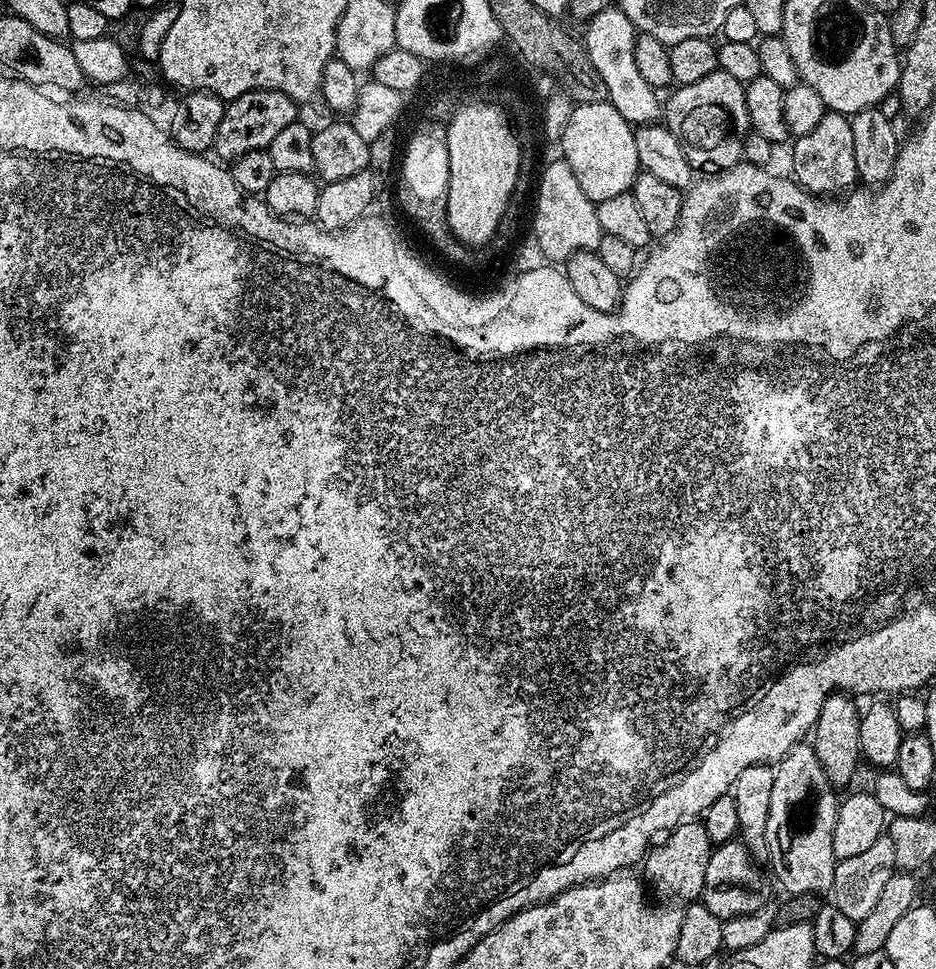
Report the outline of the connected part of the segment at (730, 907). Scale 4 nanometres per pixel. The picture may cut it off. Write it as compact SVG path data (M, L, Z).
M739 839L728 840L725 844L717 844L710 854L710 862L706 862L706 882L702 886L700 900L722 921L738 918L746 914L754 914L764 908L772 896L772 888L768 885L769 877L756 864L751 852Z

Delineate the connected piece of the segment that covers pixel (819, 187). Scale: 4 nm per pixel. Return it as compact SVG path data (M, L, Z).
M825 111L822 122L818 122L810 134L795 137L791 175L804 191L813 196L832 198L847 193L855 185L852 183L857 183L851 124L851 119L842 113Z

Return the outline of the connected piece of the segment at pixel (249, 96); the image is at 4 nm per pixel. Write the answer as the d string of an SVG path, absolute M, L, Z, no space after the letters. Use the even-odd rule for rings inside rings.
M254 90L227 101L222 122L218 122L218 134L212 143L214 152L217 152L215 155L221 161L231 162L242 154L250 154L250 150L268 149L270 142L278 138L280 131L297 123L296 108L297 105L287 96L270 90Z

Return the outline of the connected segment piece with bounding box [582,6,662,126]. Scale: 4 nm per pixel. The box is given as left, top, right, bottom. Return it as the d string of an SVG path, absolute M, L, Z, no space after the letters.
M611 6L587 21L582 47L592 63L592 69L598 73L608 92L607 103L612 104L633 126L651 126L661 119L662 100L657 89L642 78L634 60L634 50L638 29L630 22L622 9Z

